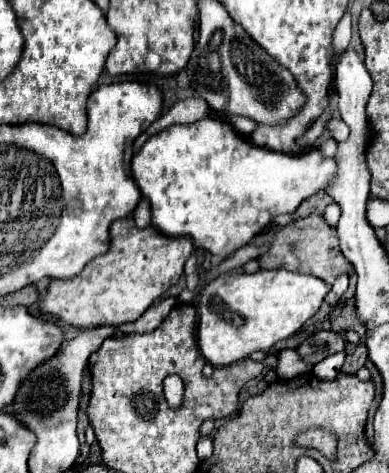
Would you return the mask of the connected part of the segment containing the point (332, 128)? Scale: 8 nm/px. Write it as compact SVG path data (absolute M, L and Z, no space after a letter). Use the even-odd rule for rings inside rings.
M330 118L328 124L326 124L326 130L330 132L330 136L332 136L336 142L342 142L342 140L348 138L348 128L346 128L346 124L344 124L342 120L338 120L338 118Z

